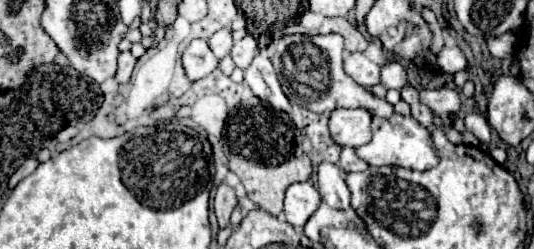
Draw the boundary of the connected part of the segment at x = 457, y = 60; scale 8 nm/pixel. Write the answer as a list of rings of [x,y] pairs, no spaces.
[[[442,48],[436,64],[444,73],[454,74],[458,71],[468,70],[468,62],[459,48]]]

